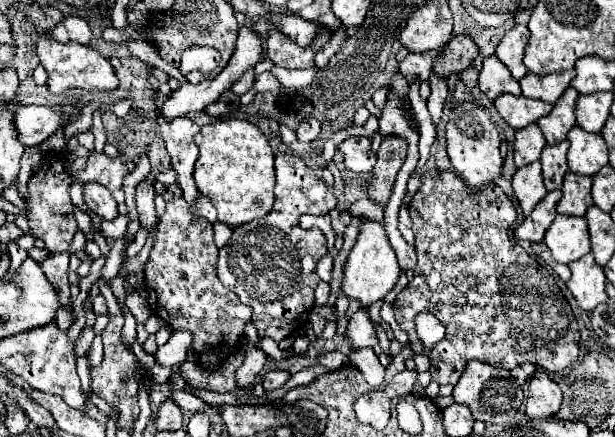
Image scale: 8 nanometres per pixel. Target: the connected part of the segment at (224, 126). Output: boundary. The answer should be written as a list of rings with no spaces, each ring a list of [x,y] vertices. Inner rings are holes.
[[[239,118],[217,120],[201,128],[195,136],[199,148],[199,158],[195,162],[195,184],[197,190],[211,200],[219,212],[219,222],[227,224],[231,230],[263,218],[273,208],[273,150],[265,134],[251,122]]]

